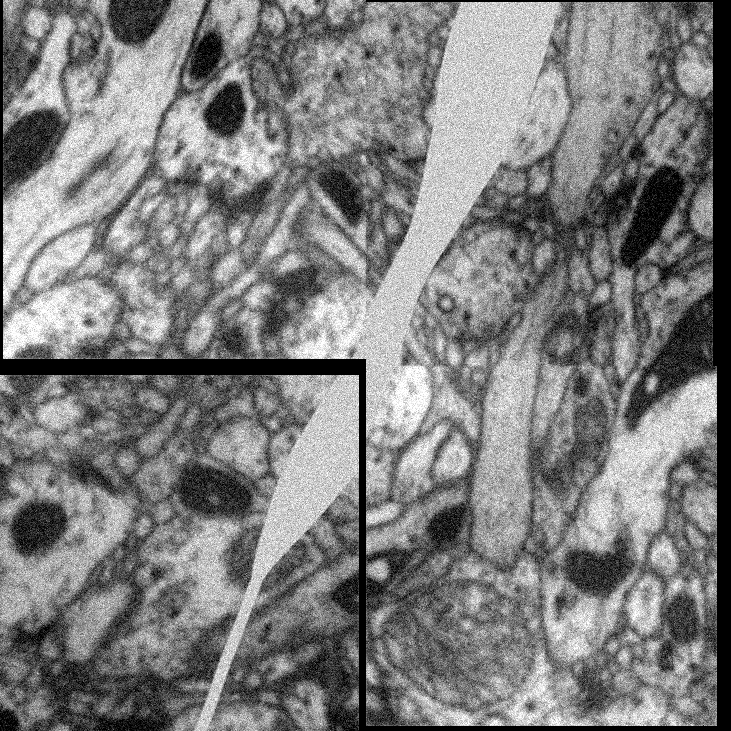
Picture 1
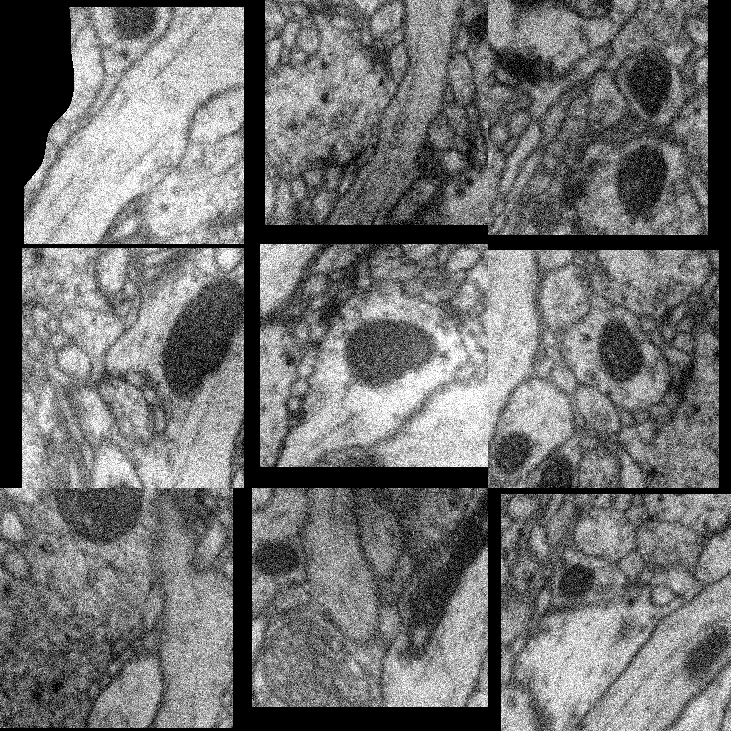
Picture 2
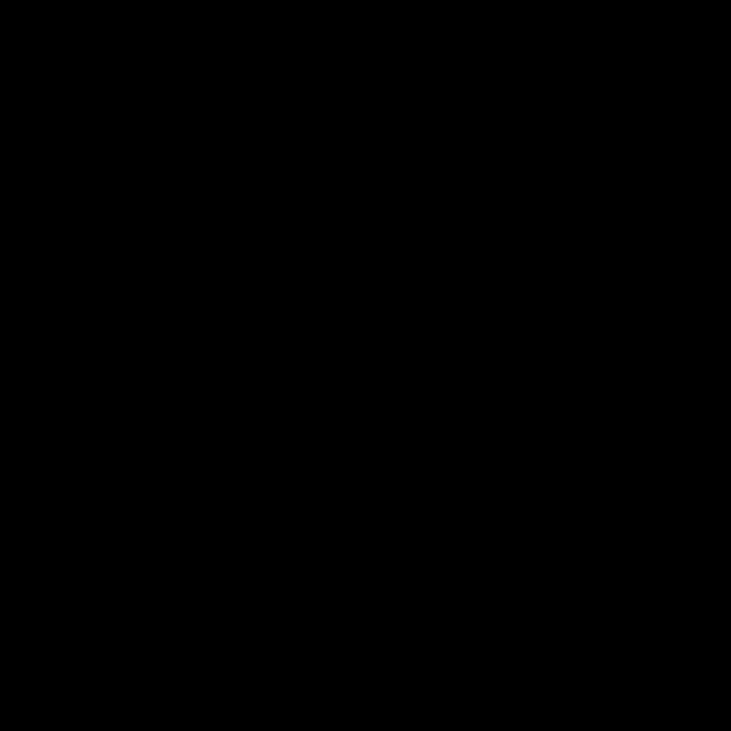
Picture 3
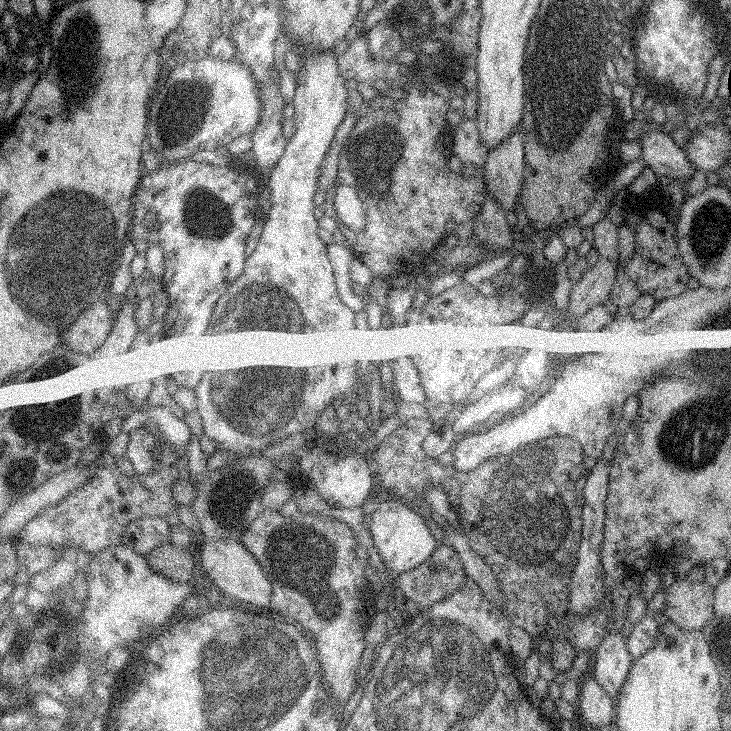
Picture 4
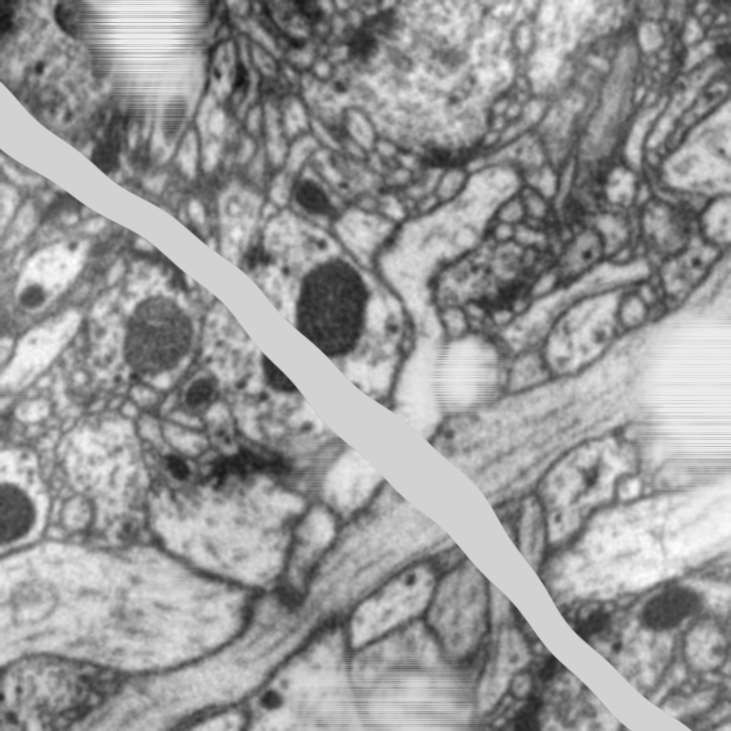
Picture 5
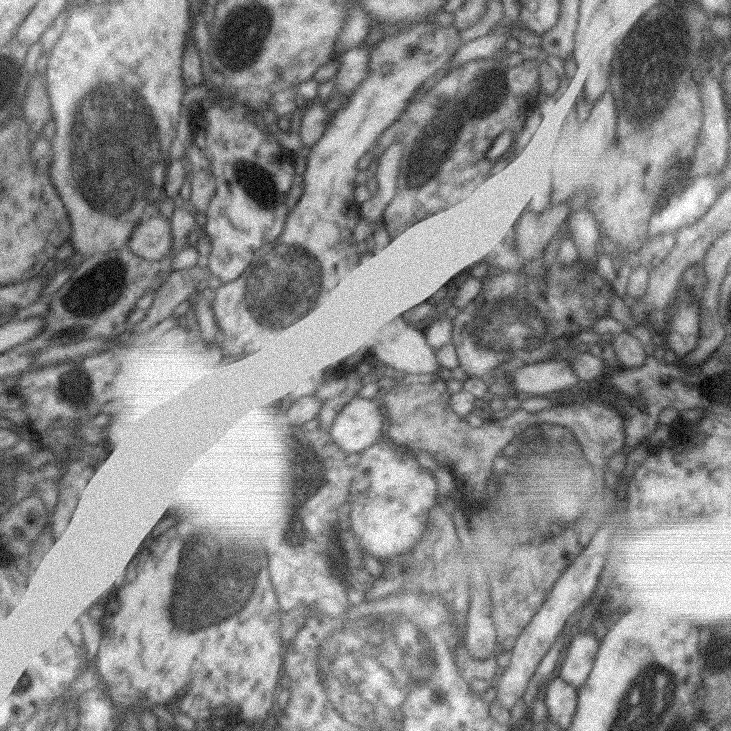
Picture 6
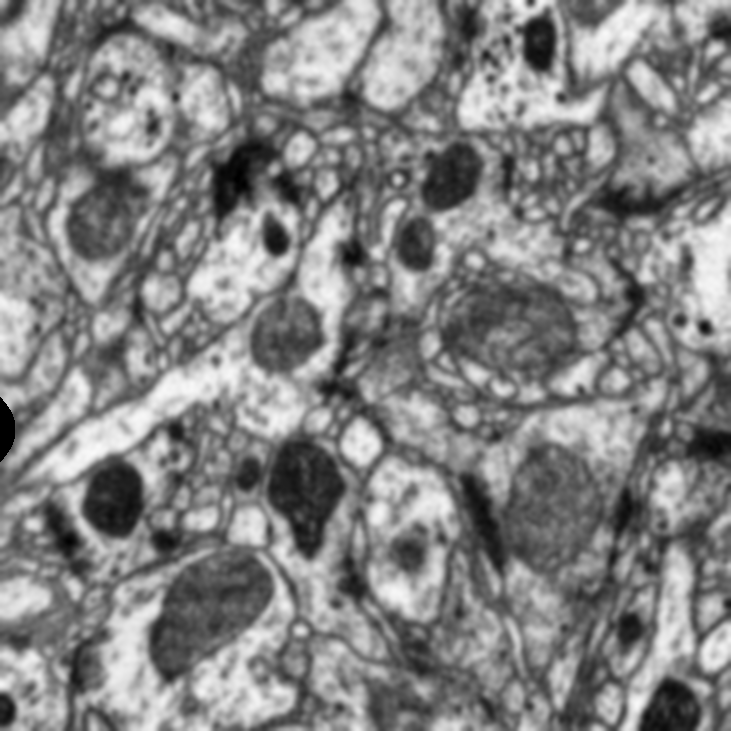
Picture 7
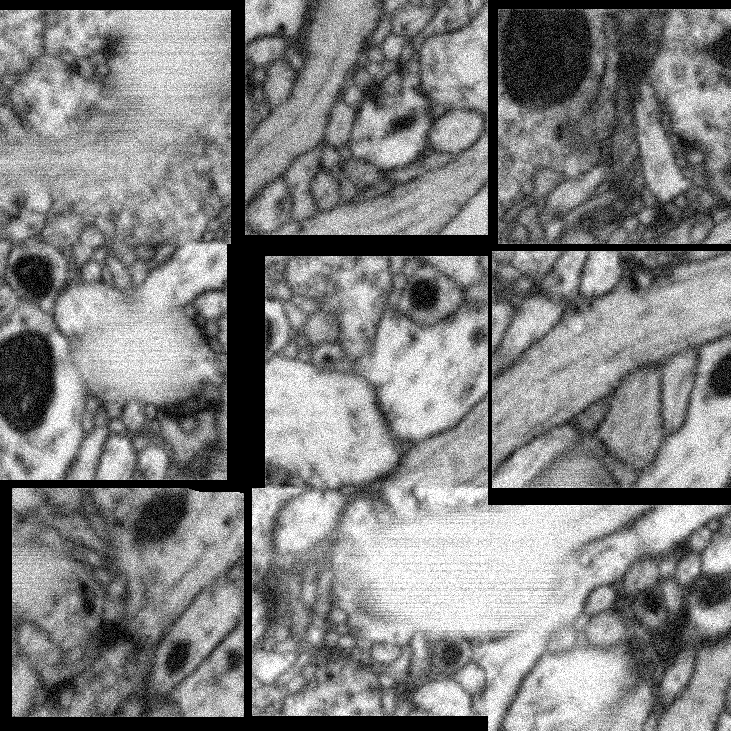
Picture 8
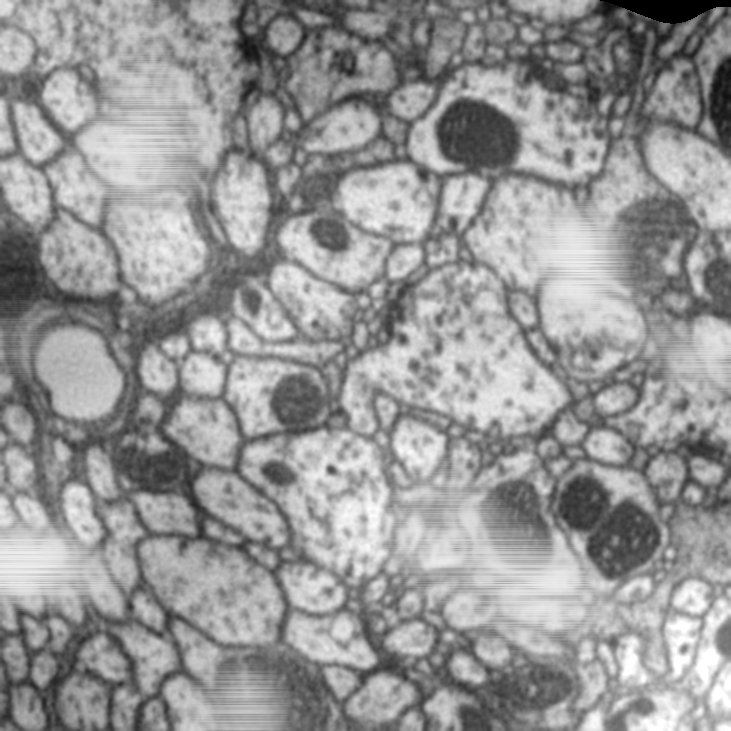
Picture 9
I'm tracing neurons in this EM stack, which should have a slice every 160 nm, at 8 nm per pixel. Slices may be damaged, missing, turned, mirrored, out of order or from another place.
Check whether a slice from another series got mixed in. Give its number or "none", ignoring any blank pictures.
9

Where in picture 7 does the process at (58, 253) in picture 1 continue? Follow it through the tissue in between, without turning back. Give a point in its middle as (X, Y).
(157, 292)

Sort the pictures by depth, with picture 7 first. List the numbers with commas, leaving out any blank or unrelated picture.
7, 6, 4, 1, 2, 8, 5

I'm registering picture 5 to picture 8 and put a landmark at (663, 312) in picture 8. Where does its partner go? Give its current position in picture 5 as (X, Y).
(527, 434)

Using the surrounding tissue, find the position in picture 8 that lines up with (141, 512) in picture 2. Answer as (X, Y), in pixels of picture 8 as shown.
(579, 92)

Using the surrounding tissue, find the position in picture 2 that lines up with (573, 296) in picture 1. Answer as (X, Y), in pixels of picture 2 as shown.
(435, 122)

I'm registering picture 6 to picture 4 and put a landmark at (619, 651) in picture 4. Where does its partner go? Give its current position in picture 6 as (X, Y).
(599, 627)

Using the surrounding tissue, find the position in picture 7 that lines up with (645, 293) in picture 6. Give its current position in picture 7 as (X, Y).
(664, 287)

